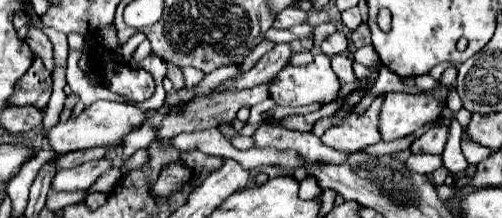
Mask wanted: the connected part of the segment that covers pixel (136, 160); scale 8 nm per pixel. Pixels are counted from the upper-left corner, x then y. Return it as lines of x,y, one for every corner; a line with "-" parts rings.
139,149
120,168
121,174
125,175
133,169
141,168
143,165
145,165
145,163
147,163
147,161
149,161
149,154
147,153
147,149

